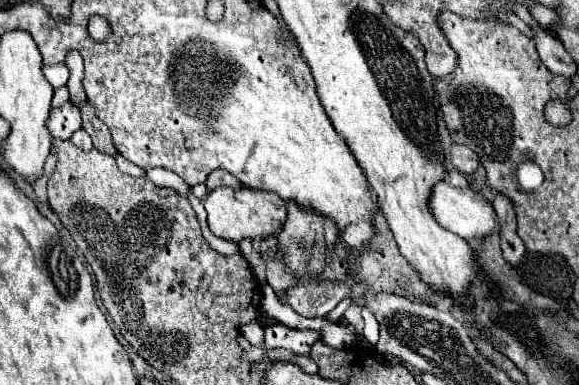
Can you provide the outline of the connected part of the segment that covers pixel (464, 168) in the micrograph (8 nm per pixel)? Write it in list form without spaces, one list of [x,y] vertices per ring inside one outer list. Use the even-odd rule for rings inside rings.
[[[453,145],[451,149],[451,163],[465,175],[471,175],[473,171],[477,171],[481,167],[479,155],[475,151],[471,151],[467,145]]]

